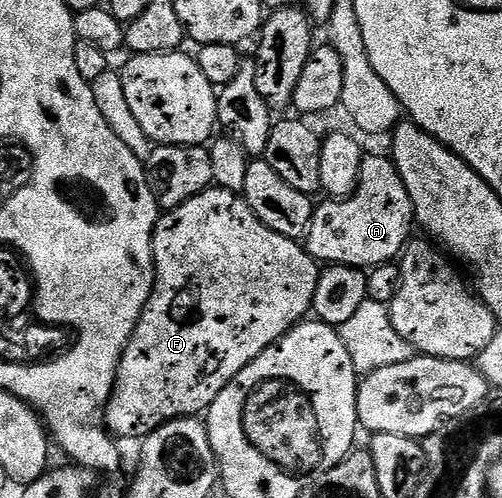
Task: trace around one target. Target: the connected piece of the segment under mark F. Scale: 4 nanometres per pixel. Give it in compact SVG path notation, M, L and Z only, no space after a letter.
M212 188L202 190L197 196L185 200L177 208L166 211L155 225L155 232L151 235L151 251L155 261L155 287L145 304L143 314L139 318L137 328L125 348L115 373L115 385L111 388L111 399L107 402L105 411L105 425L116 439L146 436L154 432L157 427L164 426L175 418L190 418L202 415L211 409L213 400L221 396L221 392L252 362L261 356L274 342L280 342L294 326L298 326L312 313L317 292L317 280L321 273L320 263L316 262L306 249L296 239L281 236L281 232L273 232L249 208L246 198L234 190Z

